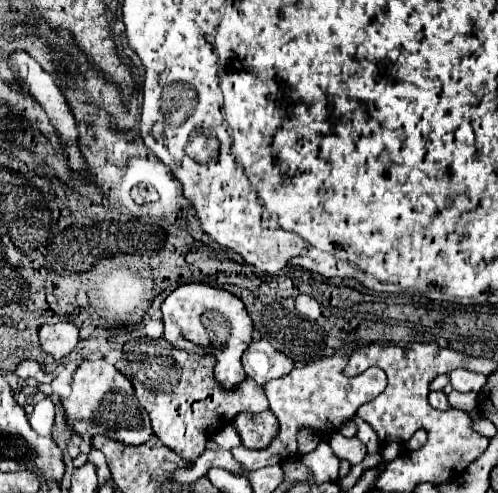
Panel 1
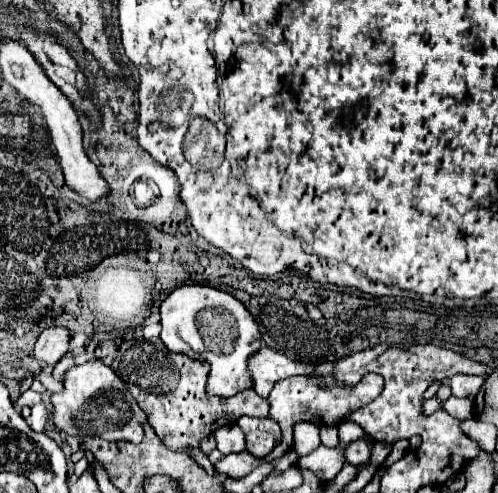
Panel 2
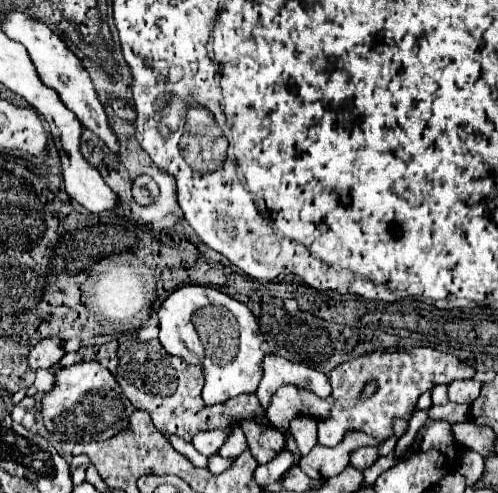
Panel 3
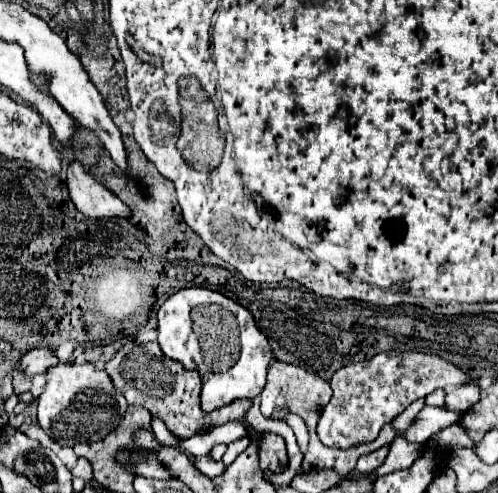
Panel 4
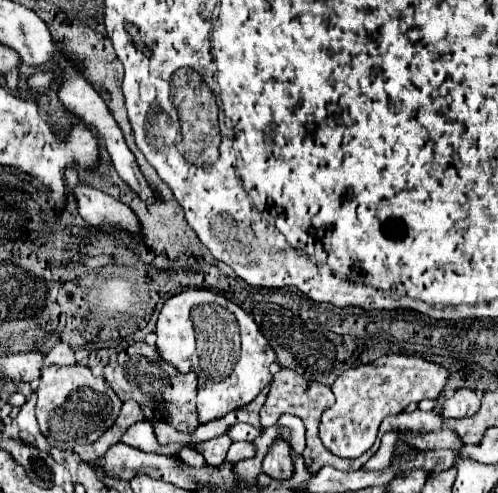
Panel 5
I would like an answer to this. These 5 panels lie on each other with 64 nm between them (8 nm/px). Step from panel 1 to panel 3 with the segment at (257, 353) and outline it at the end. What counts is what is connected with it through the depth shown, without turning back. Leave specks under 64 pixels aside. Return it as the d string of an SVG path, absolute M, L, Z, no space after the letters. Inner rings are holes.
M268 354L262 362L262 368L264 368L264 378L258 386L256 396L264 410L268 410L268 404L270 404L274 392L286 384L296 384L300 388L308 388L310 392L314 392L320 398L330 396L332 388L328 384L328 376L310 366L294 364L282 356Z

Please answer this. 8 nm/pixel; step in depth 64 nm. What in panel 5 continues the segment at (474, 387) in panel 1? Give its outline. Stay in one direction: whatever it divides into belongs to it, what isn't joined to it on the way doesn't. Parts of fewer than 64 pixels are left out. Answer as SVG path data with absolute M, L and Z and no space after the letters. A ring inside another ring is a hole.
M460 388L456 390L452 396L448 396L444 400L442 406L442 418L464 418L464 416L474 416L480 410L480 398L474 390L468 388Z

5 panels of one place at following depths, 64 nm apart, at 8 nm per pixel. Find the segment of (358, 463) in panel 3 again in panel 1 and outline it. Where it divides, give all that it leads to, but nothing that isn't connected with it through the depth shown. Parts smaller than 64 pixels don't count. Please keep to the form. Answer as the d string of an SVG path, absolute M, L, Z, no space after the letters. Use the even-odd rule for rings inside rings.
M336 434L332 440L330 440L330 446L334 450L334 454L342 460L348 460L352 466L362 462L364 456L366 456L366 446L358 440L358 438L344 438L340 434Z

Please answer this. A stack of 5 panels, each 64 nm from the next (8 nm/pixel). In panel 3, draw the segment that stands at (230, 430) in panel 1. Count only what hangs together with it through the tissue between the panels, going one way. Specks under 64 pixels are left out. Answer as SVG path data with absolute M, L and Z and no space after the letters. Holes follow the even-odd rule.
M234 426L234 432L232 432L232 436L224 442L224 446L220 448L220 456L222 458L236 458L240 452L244 452L248 448L248 444L246 444L246 436L244 436L244 432L238 428L238 426Z

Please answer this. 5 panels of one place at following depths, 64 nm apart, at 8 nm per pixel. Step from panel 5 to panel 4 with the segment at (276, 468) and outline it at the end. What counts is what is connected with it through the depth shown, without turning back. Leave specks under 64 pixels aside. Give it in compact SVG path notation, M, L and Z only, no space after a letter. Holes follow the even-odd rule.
M264 434L262 446L260 446L260 468L280 474L284 468L288 468L288 456L286 456L286 444L284 438L278 434Z

